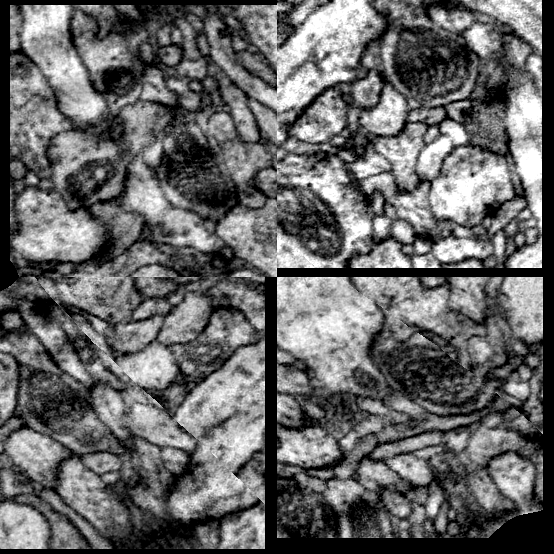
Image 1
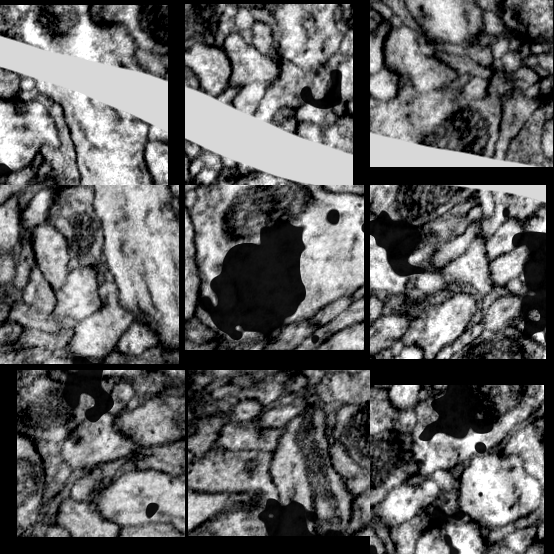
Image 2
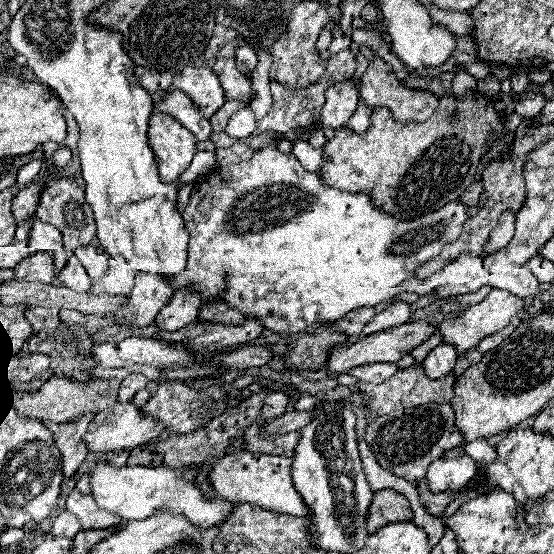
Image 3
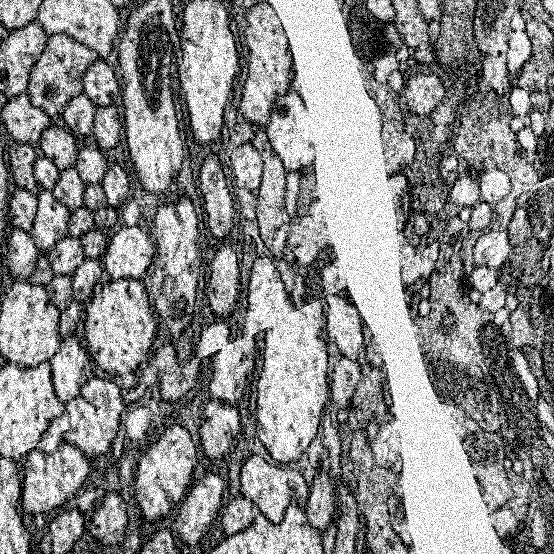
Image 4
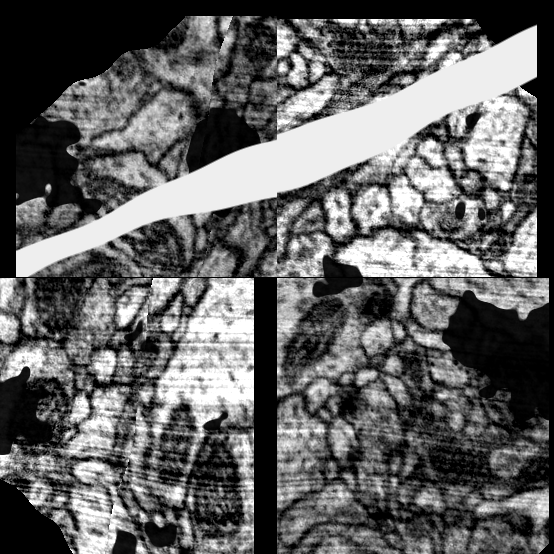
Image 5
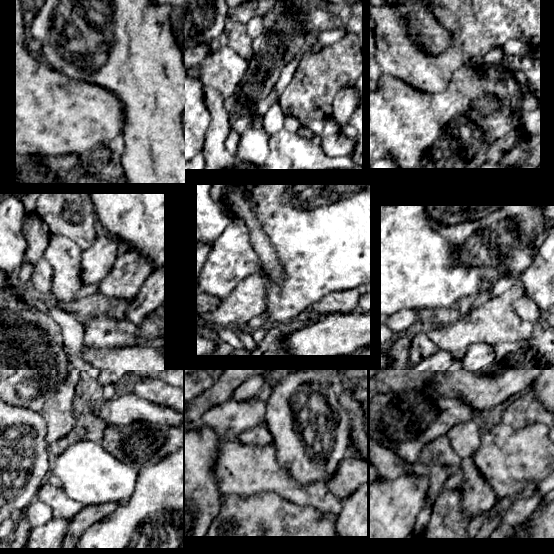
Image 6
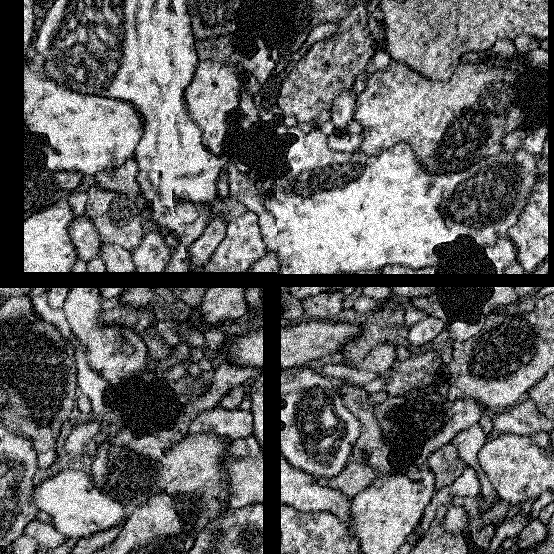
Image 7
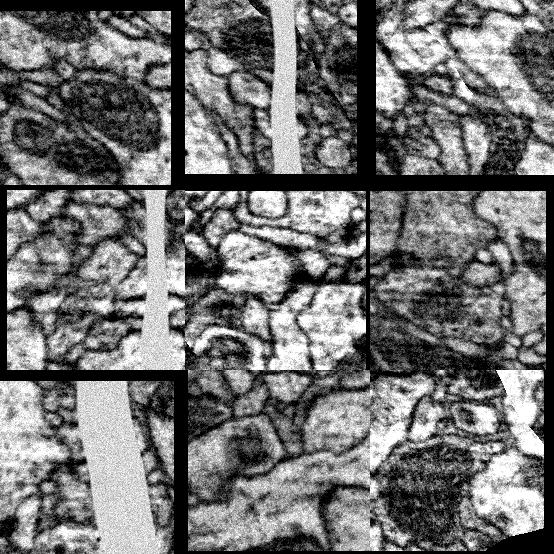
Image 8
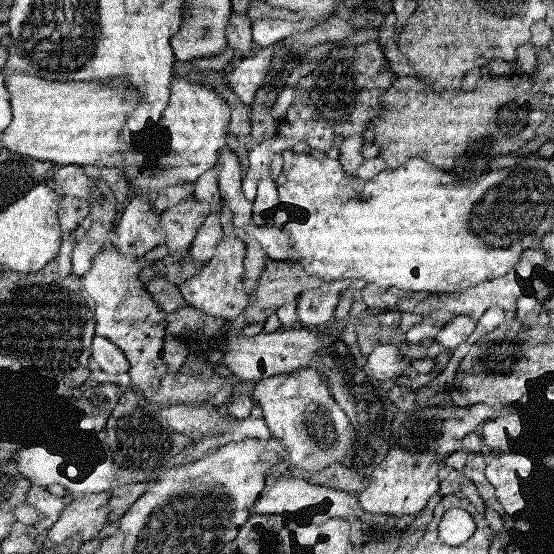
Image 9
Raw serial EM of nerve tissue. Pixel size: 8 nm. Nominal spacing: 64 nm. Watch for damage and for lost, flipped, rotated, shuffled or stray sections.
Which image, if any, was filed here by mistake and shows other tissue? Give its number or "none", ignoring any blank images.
4

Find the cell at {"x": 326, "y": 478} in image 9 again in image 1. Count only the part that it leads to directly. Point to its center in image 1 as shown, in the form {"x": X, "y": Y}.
{"x": 126, "y": 228}

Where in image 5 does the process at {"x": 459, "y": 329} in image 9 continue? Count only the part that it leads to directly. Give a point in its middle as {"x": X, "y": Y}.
{"x": 80, "y": 405}

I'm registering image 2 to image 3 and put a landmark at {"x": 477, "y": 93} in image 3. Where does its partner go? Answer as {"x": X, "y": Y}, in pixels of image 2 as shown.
{"x": 499, "y": 66}

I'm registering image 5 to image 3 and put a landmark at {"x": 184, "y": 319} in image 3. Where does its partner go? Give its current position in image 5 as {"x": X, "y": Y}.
{"x": 325, "y": 199}

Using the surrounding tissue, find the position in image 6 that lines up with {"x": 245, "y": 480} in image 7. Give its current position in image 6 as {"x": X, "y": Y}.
{"x": 257, "y": 471}

